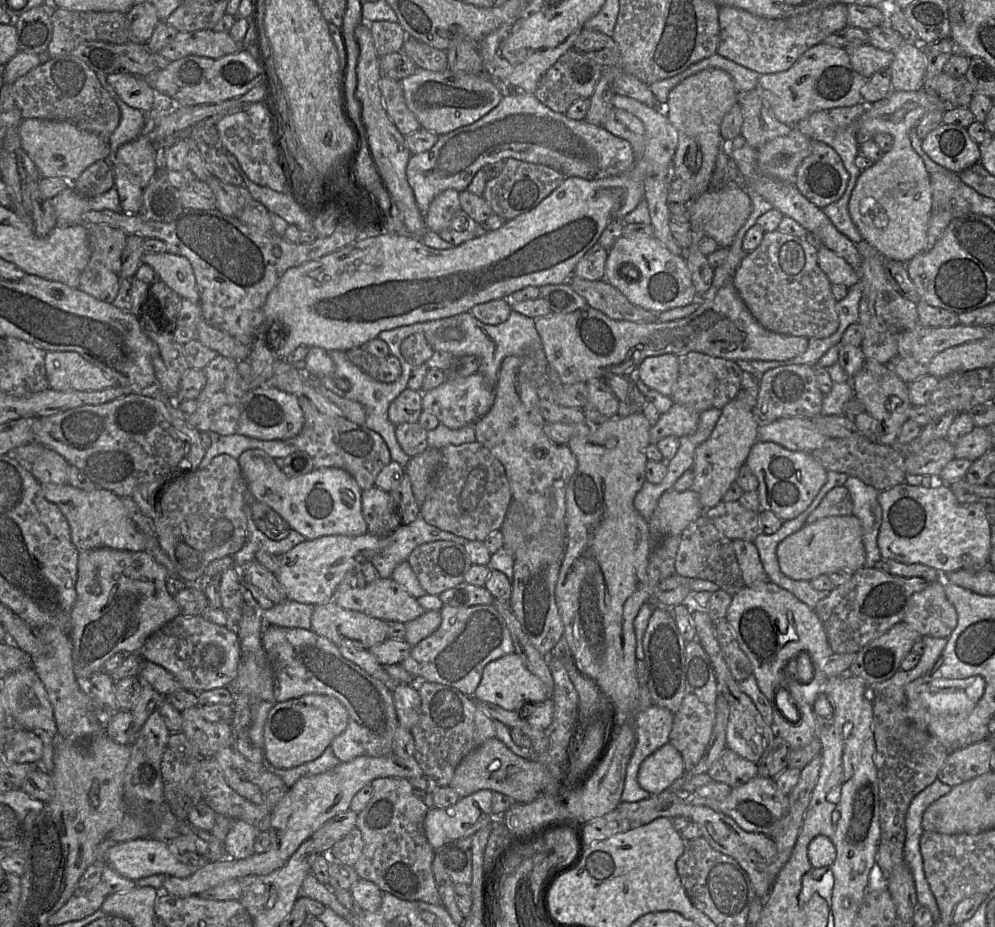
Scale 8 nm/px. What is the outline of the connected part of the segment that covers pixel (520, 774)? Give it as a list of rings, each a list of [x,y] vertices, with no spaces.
[[[497,737],[486,740],[467,754],[456,767],[449,786],[465,797],[479,790],[491,790],[509,796],[514,803],[532,802],[543,794],[559,794],[557,779],[537,759],[525,759],[513,753]]]

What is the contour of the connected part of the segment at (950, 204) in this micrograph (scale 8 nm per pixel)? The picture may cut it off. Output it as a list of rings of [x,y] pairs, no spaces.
[[[916,130],[911,131],[910,138],[912,147],[922,158],[929,173],[932,191],[932,210],[922,250],[925,252],[933,248],[953,219],[972,211],[969,201],[962,194],[962,181],[958,174],[936,164],[926,155]]]

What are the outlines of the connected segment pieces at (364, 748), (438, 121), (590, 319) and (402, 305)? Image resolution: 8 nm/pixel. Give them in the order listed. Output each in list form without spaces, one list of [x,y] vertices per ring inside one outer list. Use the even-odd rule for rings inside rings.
[[[263,619],[261,644],[273,667],[276,702],[299,698],[306,694],[322,694],[335,697],[345,707],[348,713],[347,727],[332,740],[329,746],[341,763],[349,762],[359,756],[381,757],[393,753],[393,739],[398,720],[393,692],[384,683],[369,675],[355,663],[345,659],[334,643],[311,630],[275,626]]]
[[[418,68],[413,75],[400,80],[400,84],[405,103],[421,128],[436,135],[444,135],[478,121],[504,98],[487,76],[466,72],[432,72]]]
[[[732,281],[719,289],[712,300],[704,301],[694,313],[679,320],[615,320],[590,306],[570,313],[552,312],[534,319],[549,366],[556,371],[562,384],[587,383],[591,379],[603,379],[602,377],[608,374],[635,376],[637,368],[645,358],[662,354],[680,356],[694,351],[733,361],[787,360],[803,354],[808,347],[806,337],[780,334],[761,326],[741,299]]]
[[[614,95],[612,104],[614,108],[625,110],[637,118],[639,118],[646,131],[646,147],[642,158],[635,161],[631,168],[617,176],[607,177],[598,180],[586,180],[580,177],[566,177],[566,179],[553,190],[546,198],[544,198],[535,208],[523,213],[506,223],[497,230],[491,230],[484,236],[475,237],[466,241],[459,246],[454,246],[450,249],[439,250],[426,246],[417,237],[403,236],[392,233],[380,233],[375,237],[360,237],[355,242],[332,252],[320,259],[306,262],[300,266],[289,268],[279,279],[276,286],[267,295],[264,307],[264,334],[265,341],[269,347],[269,339],[274,339],[276,336],[281,337],[284,333],[284,339],[276,352],[276,357],[286,358],[297,347],[319,347],[326,351],[344,351],[356,347],[364,347],[367,342],[378,338],[378,335],[385,330],[391,330],[401,326],[408,326],[418,322],[427,322],[431,320],[438,320],[448,318],[463,312],[469,312],[470,309],[481,303],[491,300],[507,298],[511,293],[521,290],[527,286],[537,286],[538,288],[548,284],[562,284],[569,280],[573,275],[575,266],[585,253],[591,249],[598,241],[607,227],[613,221],[621,222],[622,219],[631,211],[633,211],[638,203],[644,199],[644,182],[648,177],[671,176],[672,177],[672,161],[678,143],[678,136],[675,128],[669,122],[667,116],[663,111],[663,107],[649,107],[636,99],[626,96]]]

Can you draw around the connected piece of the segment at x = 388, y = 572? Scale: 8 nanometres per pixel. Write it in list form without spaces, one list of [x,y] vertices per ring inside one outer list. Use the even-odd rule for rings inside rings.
[[[420,516],[410,524],[400,526],[385,539],[388,541],[388,546],[369,559],[369,562],[378,571],[380,578],[391,578],[396,566],[406,561],[410,553],[422,544],[448,540],[464,545],[468,541],[464,537],[428,524]]]

